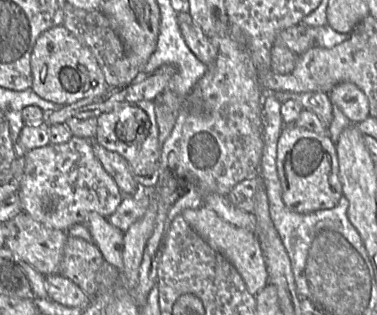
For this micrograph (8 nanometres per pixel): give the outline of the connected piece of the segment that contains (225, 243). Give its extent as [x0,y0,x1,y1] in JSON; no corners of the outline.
[182,206,269,296]

